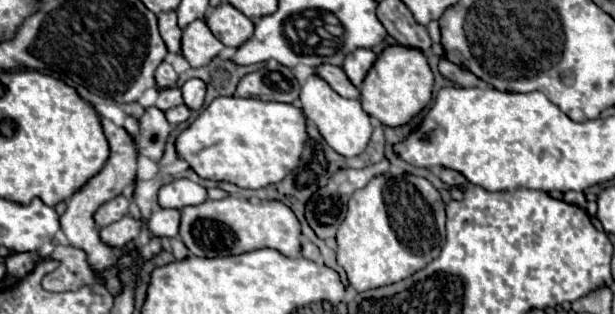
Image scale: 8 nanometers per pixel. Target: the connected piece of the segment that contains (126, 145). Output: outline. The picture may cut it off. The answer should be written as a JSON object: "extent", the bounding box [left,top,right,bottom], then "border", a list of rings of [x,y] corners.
{"extent":[61,119,137,297],"border":[[[101,119],[105,137],[111,145],[111,157],[105,163],[105,167],[91,177],[85,187],[81,191],[77,191],[69,201],[67,201],[67,211],[61,215],[61,231],[65,233],[69,245],[81,249],[87,255],[87,263],[89,267],[99,273],[97,277],[103,279],[103,285],[111,291],[111,295],[115,297],[121,291],[121,281],[119,281],[119,267],[117,267],[117,249],[107,245],[105,241],[101,241],[99,237],[99,227],[95,225],[93,213],[97,211],[99,205],[103,205],[105,201],[111,201],[113,197],[117,197],[129,183],[135,181],[137,175],[137,151],[133,145],[133,139],[127,135],[127,131],[123,127],[115,127],[115,123],[111,123],[109,119]]]}

